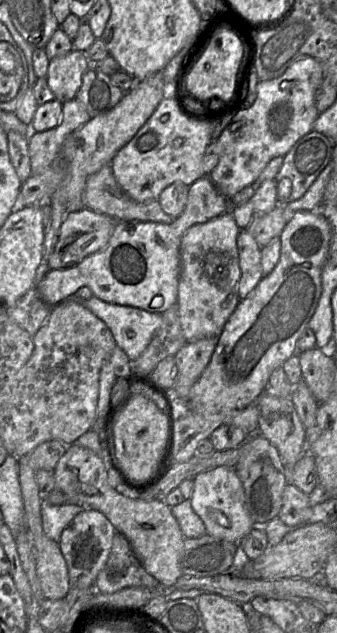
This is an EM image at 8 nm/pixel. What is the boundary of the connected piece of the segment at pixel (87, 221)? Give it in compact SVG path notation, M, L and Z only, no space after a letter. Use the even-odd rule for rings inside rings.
M82 208L76 212L68 212L61 224L56 246L48 257L48 269L60 270L70 268L104 248L112 236L116 222L112 217L89 208Z

